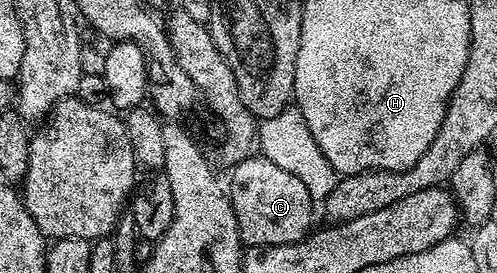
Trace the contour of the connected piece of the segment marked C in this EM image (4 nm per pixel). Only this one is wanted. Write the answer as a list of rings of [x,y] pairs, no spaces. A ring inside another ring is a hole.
[[[259,153],[235,164],[231,171],[232,208],[238,221],[240,241],[245,248],[290,245],[308,238],[314,227],[314,200],[310,197],[306,185],[302,185],[302,181],[298,181],[294,173],[286,173],[286,169],[274,165],[274,161]]]

